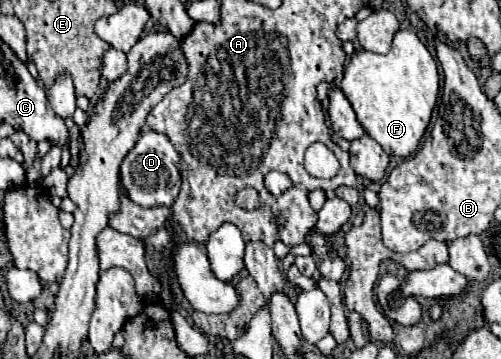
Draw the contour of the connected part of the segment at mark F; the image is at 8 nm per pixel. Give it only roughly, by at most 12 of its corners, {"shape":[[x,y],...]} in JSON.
{"shape":[[413,31],[351,55],[341,91],[389,155],[417,149],[437,63]]}

